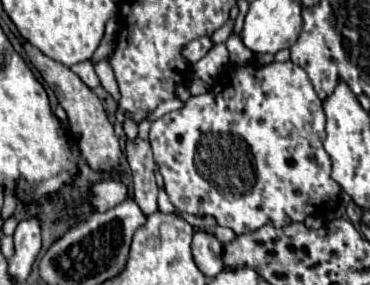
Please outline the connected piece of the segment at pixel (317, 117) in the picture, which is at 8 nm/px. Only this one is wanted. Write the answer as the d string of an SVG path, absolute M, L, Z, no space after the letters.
M274 62L270 66L262 66L252 74L252 66L240 66L240 68L230 68L230 72L218 80L206 94L200 96L190 96L186 106L182 110L174 110L164 114L160 120L154 122L154 130L150 128L150 144L154 146L154 160L158 162L160 174L164 176L164 188L170 196L170 202L184 212L190 212L194 216L214 216L218 226L230 228L234 234L248 234L254 232L256 228L270 224L274 228L286 226L290 222L304 222L310 214L326 208L326 206L336 206L340 200L340 186L330 178L330 158L324 152L324 124L326 124L326 114L322 108L320 98L316 96L312 82L308 74L292 64L292 62Z

